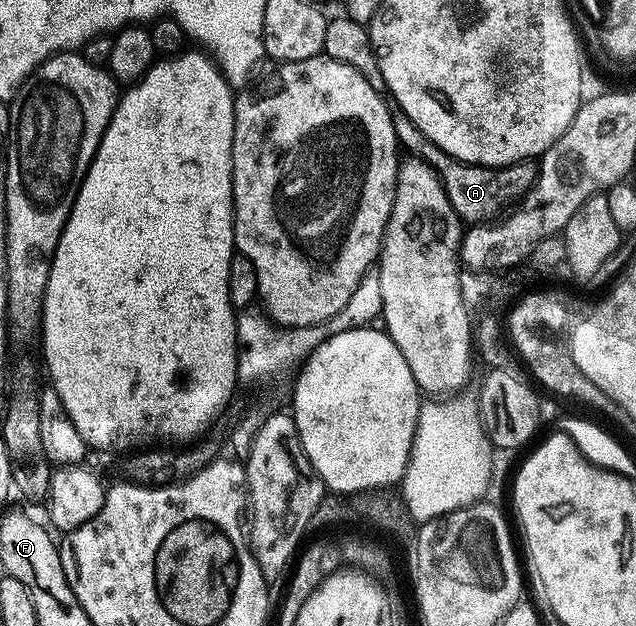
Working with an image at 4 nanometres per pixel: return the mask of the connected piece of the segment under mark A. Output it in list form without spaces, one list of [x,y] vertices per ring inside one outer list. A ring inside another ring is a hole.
[[[423,138],[418,141],[420,160],[430,164],[438,172],[442,184],[446,188],[449,202],[464,225],[490,225],[500,219],[499,211],[510,200],[526,197],[532,191],[533,185],[540,179],[540,169],[531,168],[530,163],[524,162],[506,168],[480,168],[474,164],[453,162],[446,152],[442,152],[431,140]]]

